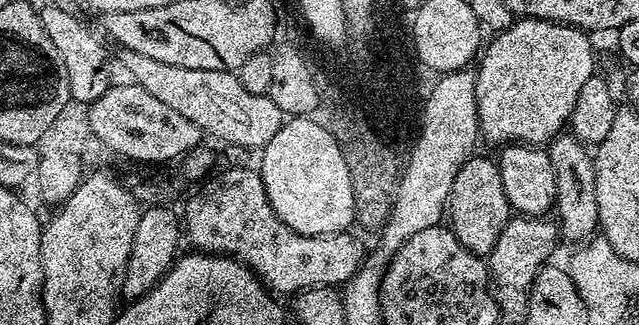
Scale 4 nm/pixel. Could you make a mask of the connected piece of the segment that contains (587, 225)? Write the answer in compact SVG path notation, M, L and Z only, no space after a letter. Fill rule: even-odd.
M563 132L550 139L548 153L552 160L552 172L556 175L556 196L554 210L560 234L573 244L589 239L598 225L598 205L596 204L595 155L588 151L587 143L582 142L572 132Z

